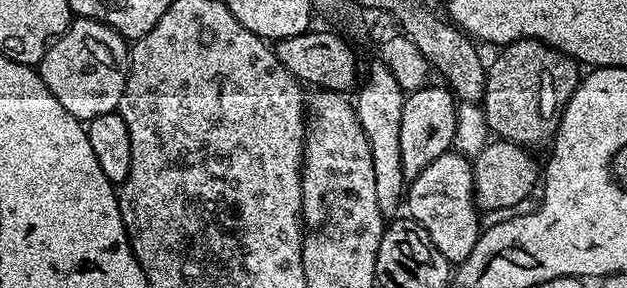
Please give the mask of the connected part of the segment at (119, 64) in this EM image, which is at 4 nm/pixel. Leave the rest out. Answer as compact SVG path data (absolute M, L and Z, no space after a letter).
M74 18L69 28L50 43L47 53L39 64L39 74L47 85L47 89L76 119L88 121L117 111L121 106L123 89L125 88L125 72L129 70L129 47L124 37L106 23L94 19Z

